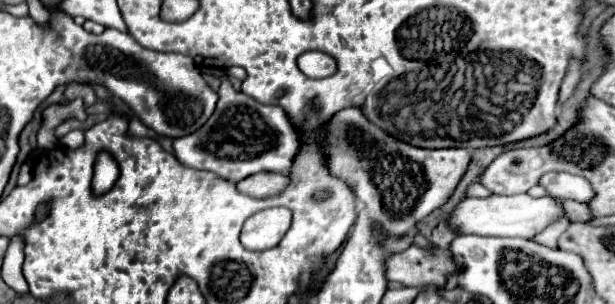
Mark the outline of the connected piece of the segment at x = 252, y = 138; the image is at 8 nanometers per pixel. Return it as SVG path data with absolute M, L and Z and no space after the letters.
M222 78L218 96L220 100L214 114L198 132L172 140L176 158L188 168L210 170L234 184L260 172L274 172L282 176L292 174L292 162L296 160L292 156L300 152L302 134L290 122L290 116L282 110L282 106L256 102L244 92L234 90L228 78Z

